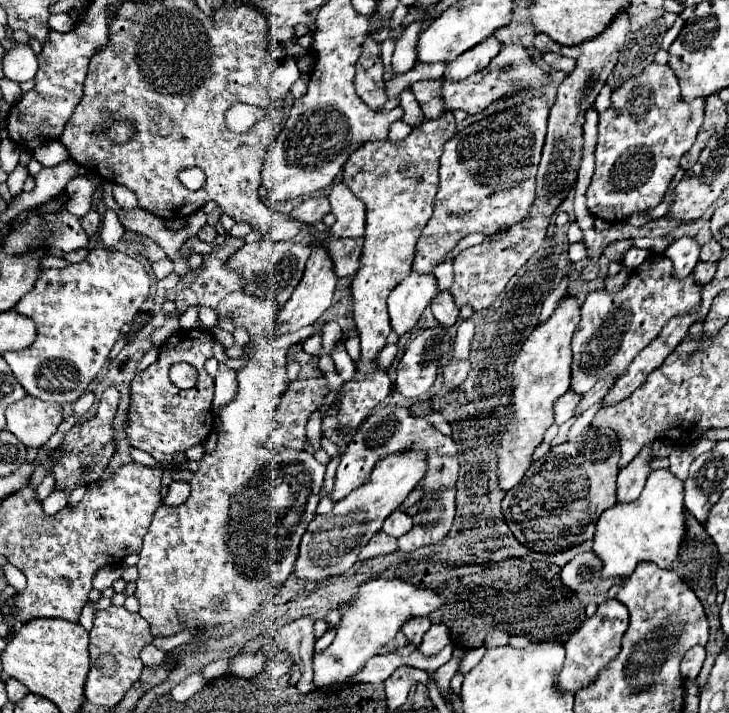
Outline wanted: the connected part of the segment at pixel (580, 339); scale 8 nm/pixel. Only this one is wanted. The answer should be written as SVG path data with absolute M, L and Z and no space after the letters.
M651 254L629 274L629 282L617 294L605 290L587 294L581 306L581 322L571 342L571 392L583 394L611 372L621 376L631 360L657 338L667 320L693 310L701 302L703 288L697 286L691 276L685 280L673 278L671 268L673 264L665 254Z

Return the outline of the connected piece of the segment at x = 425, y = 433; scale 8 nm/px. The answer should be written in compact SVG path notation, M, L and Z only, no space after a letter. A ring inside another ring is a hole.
M401 408L399 412L397 410L385 410L383 420L379 420L379 422L377 422L377 416L367 418L359 426L359 432L353 438L353 442L347 446L345 454L341 456L341 464L337 468L337 474L335 474L335 486L331 492L331 500L339 502L343 496L347 496L355 488L359 488L369 478L369 472L373 470L373 466L381 458L395 454L395 452L401 452L401 450L411 450L411 448L427 452L429 470L427 470L425 478L419 482L425 488L425 494L441 490L441 488L451 488L457 484L459 460L457 460L457 446L455 446L453 438L443 436L439 430L435 430L427 422L427 418L413 418L407 408Z

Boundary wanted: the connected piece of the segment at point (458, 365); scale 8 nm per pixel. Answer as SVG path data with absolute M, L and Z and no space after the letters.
M449 360L447 366L443 368L445 384L447 384L449 388L459 386L459 384L467 378L469 370L471 370L471 362L469 362L469 360Z

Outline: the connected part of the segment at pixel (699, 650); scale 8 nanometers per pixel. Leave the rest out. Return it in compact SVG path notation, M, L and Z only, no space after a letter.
M693 646L681 660L681 674L685 680L695 680L701 666L705 660L705 648L703 646Z

